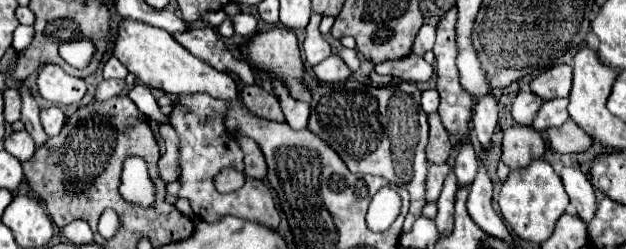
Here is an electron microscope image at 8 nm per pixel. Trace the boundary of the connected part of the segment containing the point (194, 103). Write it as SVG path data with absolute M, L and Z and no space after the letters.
M183 94L179 96L177 104L173 106L169 114L169 124L175 128L179 136L179 198L185 198L191 202L191 210L197 218L211 222L219 220L225 214L233 214L239 218L251 218L257 222L263 222L265 226L271 226L273 230L279 226L279 210L275 206L275 200L271 196L271 190L255 178L245 178L245 186L231 194L221 194L213 186L213 176L221 168L235 168L243 172L243 152L239 142L233 134L229 134L225 126L229 104L225 100L217 100L209 94Z

